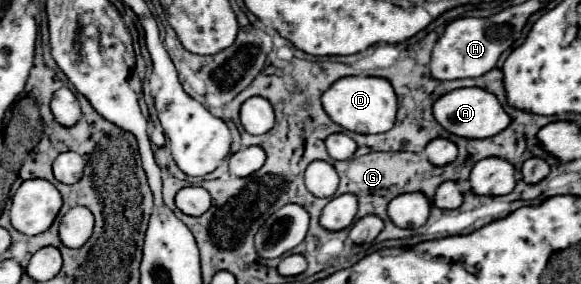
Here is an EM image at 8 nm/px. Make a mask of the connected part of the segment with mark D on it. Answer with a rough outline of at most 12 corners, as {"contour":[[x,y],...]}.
{"contour":[[343,77],[321,97],[347,131],[387,133],[397,97],[387,79]]}

